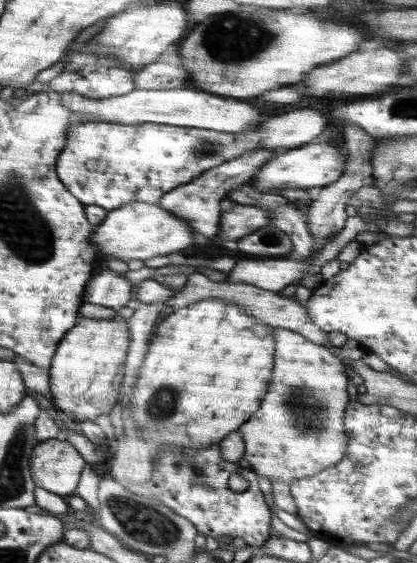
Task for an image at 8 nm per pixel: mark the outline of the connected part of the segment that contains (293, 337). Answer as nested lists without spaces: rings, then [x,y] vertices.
[[[282,327],[270,330],[277,349],[274,351],[274,370],[270,383],[270,395],[261,403],[262,411],[250,418],[246,427],[239,431],[244,442],[243,458],[257,476],[268,478],[270,483],[280,480],[288,483],[302,477],[315,475],[328,467],[340,463],[346,455],[349,437],[345,435],[345,410],[348,406],[346,393],[346,367],[341,359],[334,356],[326,346],[312,343],[304,335]]]

